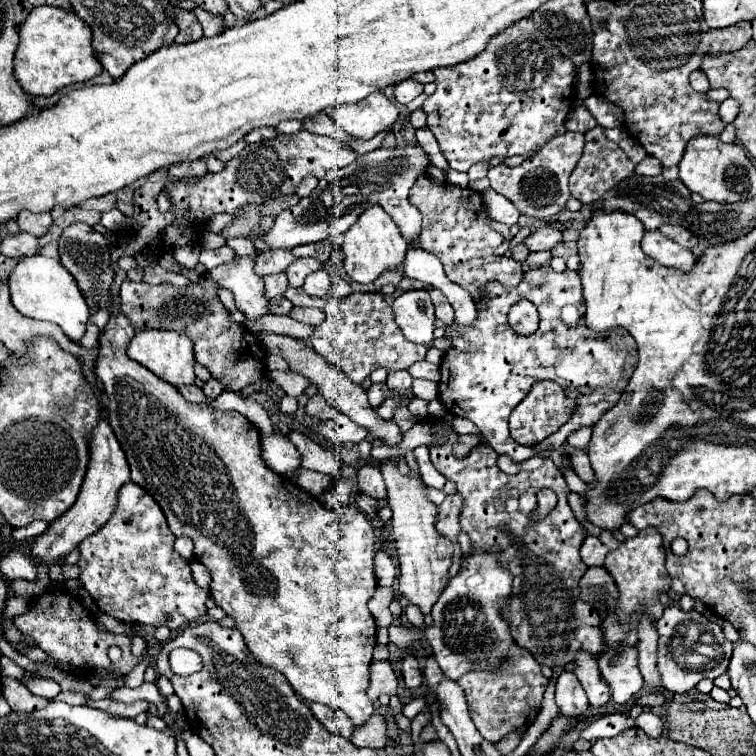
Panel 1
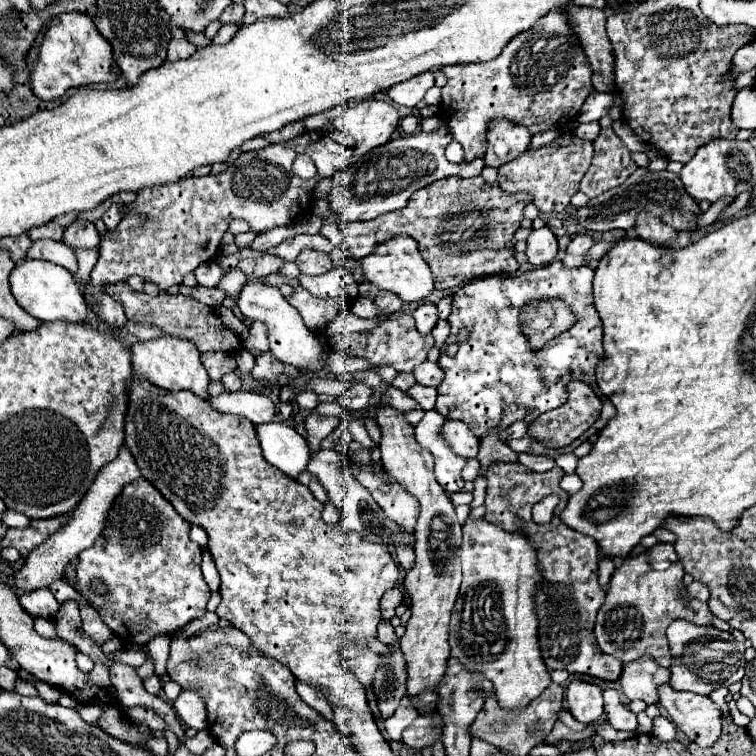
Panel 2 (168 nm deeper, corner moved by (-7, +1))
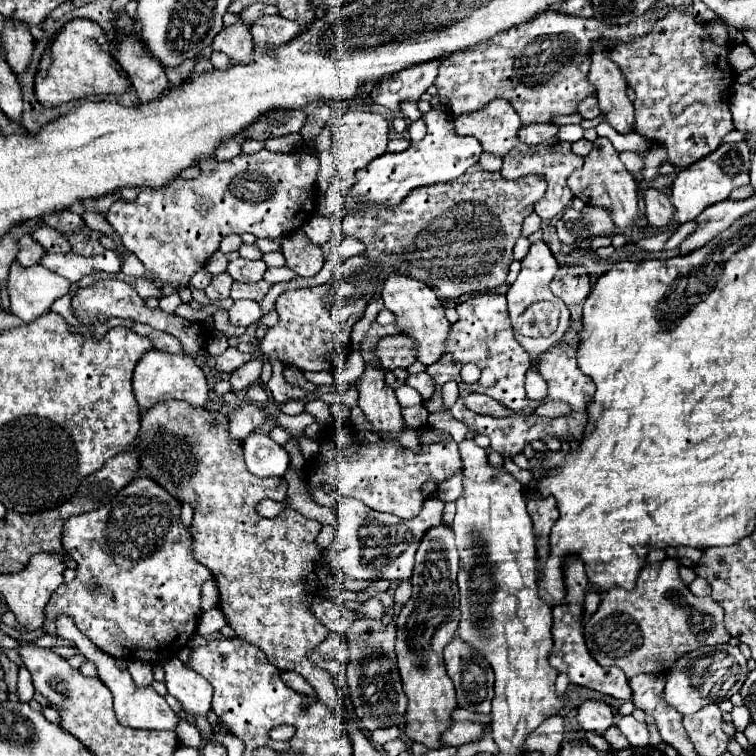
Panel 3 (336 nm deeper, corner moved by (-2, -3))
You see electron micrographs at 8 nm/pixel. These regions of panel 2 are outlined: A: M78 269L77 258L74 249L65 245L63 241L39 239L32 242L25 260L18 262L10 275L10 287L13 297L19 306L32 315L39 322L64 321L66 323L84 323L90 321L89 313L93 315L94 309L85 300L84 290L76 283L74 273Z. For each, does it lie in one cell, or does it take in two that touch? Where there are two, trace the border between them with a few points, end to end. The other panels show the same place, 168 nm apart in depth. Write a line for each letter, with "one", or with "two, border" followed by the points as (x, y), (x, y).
A: two, border (25, 259), (49, 260), (63, 266), (73, 274)

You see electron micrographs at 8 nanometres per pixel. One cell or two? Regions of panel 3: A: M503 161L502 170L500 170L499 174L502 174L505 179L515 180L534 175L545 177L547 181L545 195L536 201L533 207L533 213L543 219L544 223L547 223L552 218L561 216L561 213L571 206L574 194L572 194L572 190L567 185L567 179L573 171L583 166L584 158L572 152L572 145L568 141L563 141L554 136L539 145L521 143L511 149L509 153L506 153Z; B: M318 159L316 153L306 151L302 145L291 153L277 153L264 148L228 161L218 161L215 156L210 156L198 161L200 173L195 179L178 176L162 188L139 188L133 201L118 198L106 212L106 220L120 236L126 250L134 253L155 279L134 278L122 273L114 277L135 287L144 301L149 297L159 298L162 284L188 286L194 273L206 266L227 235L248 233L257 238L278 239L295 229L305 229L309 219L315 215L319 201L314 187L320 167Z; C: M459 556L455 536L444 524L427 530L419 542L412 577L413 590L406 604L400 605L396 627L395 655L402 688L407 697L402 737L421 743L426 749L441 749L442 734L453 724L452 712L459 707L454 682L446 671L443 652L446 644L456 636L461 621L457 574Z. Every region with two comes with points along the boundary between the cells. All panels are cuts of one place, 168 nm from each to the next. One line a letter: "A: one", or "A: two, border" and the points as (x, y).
A: one
B: one
C: one

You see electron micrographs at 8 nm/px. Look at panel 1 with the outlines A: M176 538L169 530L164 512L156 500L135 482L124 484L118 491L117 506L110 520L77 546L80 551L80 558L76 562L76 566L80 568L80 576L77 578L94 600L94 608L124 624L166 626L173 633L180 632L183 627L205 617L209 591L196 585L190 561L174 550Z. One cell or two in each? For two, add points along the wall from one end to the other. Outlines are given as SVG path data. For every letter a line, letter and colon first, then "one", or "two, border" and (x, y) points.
A: one

